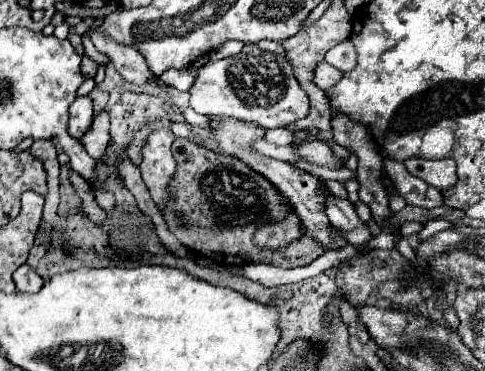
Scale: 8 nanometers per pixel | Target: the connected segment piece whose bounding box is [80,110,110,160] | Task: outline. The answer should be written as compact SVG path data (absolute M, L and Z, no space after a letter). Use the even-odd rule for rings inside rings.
M106 110L98 112L94 118L94 126L90 132L86 132L82 136L82 146L90 152L90 156L94 160L100 160L100 156L104 156L104 150L108 146L108 138L110 138L110 114Z

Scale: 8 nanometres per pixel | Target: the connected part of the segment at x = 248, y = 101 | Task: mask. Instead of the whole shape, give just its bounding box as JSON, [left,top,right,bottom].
[190,40,308,128]

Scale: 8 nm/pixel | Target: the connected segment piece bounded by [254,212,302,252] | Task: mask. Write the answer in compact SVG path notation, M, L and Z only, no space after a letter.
M290 212L284 222L276 222L276 226L258 230L254 242L260 246L260 250L280 250L280 246L288 246L288 242L294 242L302 236L302 220L296 216L296 212Z

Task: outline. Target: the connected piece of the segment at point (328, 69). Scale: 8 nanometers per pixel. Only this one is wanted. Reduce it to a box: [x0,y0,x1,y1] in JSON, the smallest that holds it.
[314,62,342,90]

